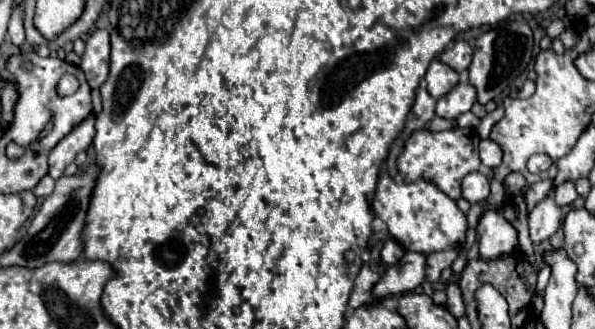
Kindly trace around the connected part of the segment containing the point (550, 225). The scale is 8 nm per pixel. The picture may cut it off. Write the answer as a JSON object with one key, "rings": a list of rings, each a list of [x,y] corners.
{"rings":[[[546,196],[532,212],[530,212],[530,240],[534,244],[542,244],[550,240],[562,224],[562,210],[556,206],[554,196]]]}

